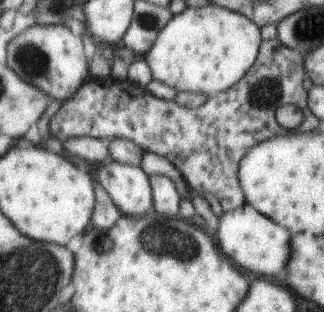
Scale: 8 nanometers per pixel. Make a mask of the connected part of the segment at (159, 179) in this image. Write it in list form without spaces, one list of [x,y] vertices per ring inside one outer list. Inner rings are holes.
[[[159,174],[149,175],[149,184],[153,194],[154,214],[178,218],[180,196],[175,190],[175,184]]]

